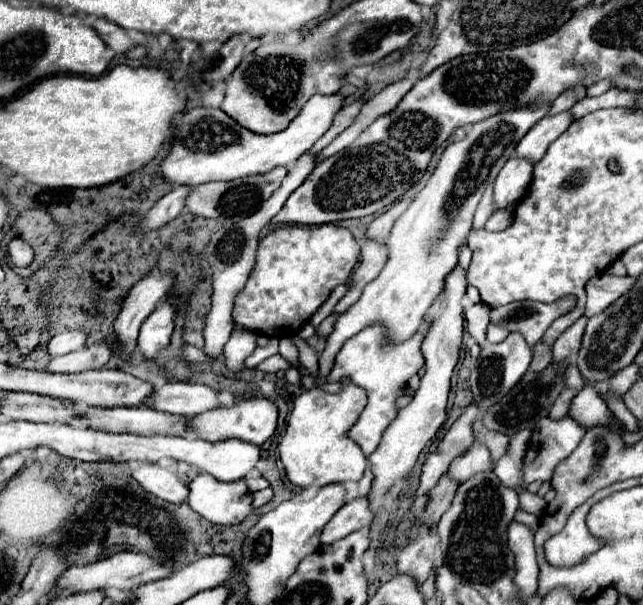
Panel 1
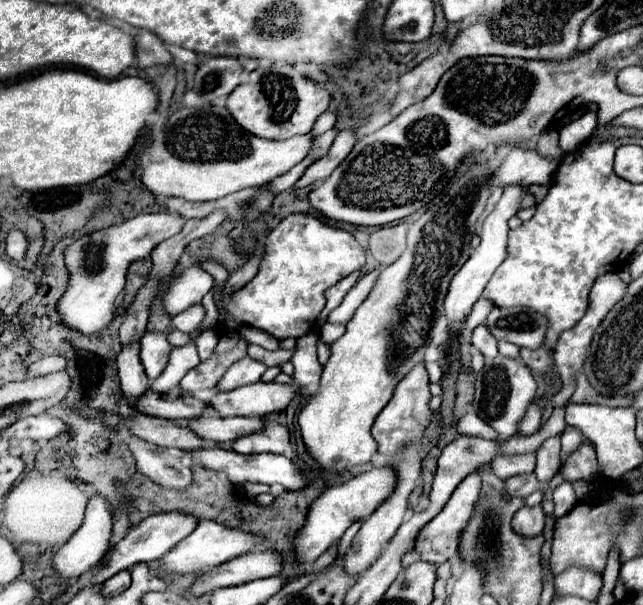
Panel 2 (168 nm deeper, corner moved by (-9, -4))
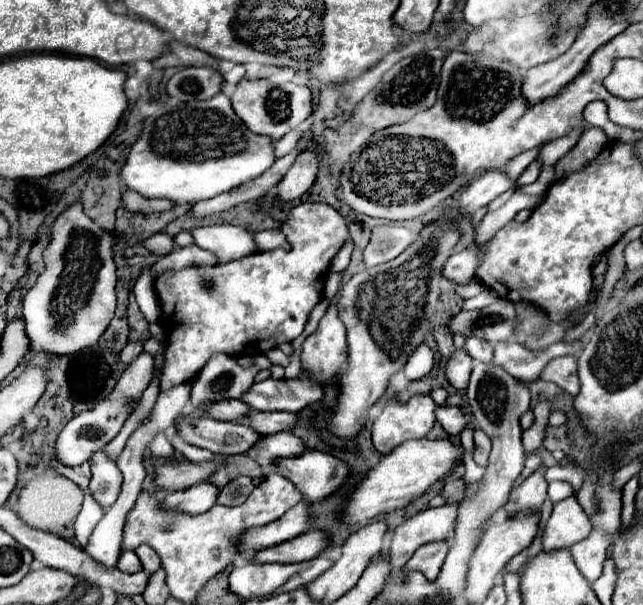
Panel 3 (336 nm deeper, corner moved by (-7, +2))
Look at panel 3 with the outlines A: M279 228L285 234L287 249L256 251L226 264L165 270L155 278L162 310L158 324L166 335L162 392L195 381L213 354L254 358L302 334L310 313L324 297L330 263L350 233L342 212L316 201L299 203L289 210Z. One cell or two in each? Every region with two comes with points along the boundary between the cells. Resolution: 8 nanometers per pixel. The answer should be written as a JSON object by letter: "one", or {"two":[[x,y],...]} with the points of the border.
{"A":"one"}

